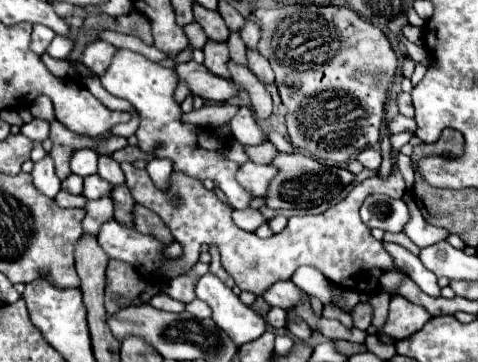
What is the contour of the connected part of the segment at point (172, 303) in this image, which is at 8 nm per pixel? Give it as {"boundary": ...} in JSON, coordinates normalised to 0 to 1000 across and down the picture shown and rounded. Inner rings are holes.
{"boundary":[[[339,807],[335,812],[322,812],[314,823],[314,840],[322,851],[331,851],[331,856],[351,856],[351,862],[383,862],[385,851],[389,851],[385,834],[372,834],[372,829],[364,829],[364,823],[356,823],[356,818],[339,812]]]}

